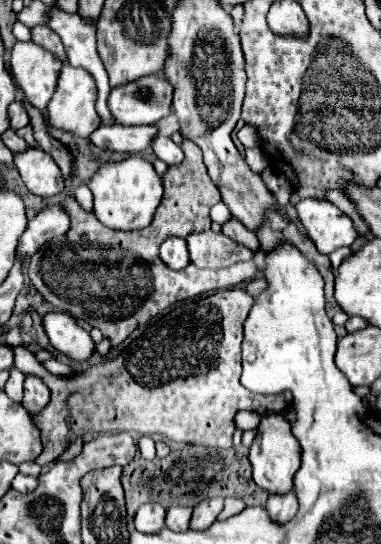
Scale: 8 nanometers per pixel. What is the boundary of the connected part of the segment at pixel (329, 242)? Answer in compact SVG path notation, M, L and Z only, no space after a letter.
M305 198L295 208L301 224L321 254L331 254L335 248L351 246L359 236L353 220L331 202Z

